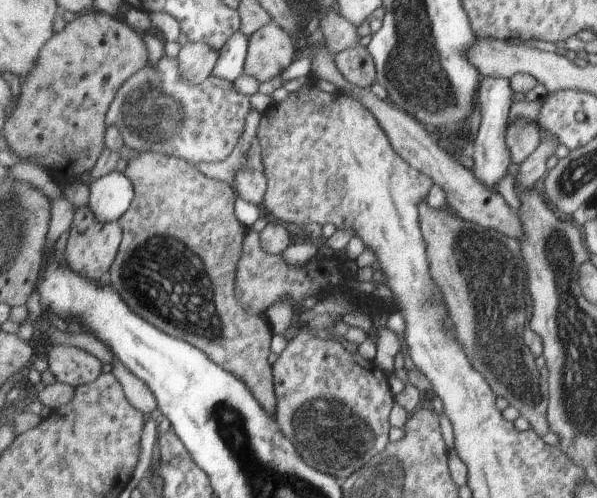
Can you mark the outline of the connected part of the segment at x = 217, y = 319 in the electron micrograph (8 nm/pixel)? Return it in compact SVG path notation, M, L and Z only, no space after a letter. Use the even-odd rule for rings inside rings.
M159 152L129 154L127 160L125 173L134 181L137 197L121 219L125 233L116 262L107 276L109 282L135 313L143 315L161 331L202 349L215 363L224 363L227 370L237 374L251 388L272 416L277 415L278 397L271 352L273 333L267 317L245 310L234 294L234 275L242 259L244 239L249 230L235 215L240 198L236 186L206 176L187 160ZM187 289L197 289L197 295L189 297Z

